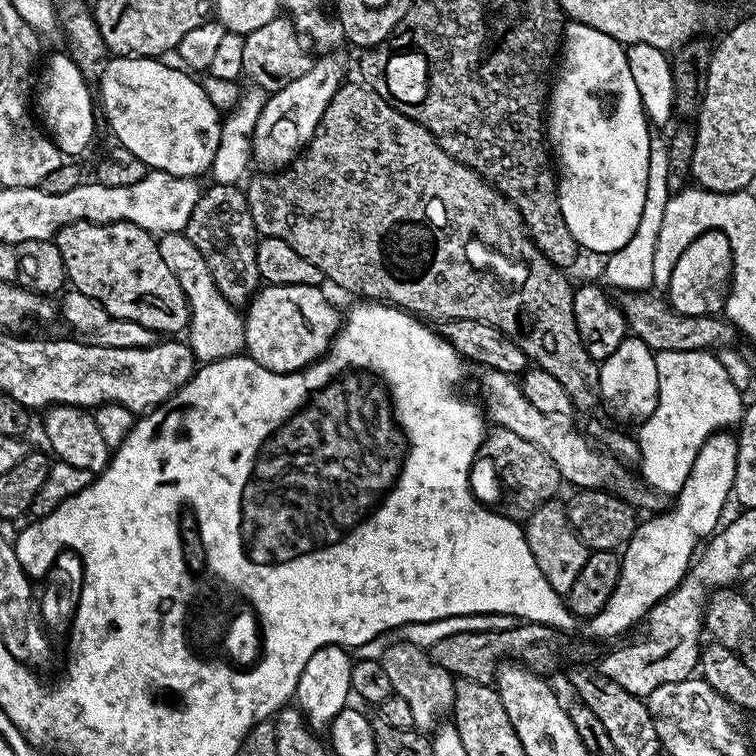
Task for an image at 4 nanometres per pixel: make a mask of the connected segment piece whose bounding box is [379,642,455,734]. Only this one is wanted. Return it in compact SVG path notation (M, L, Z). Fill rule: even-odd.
M389 643L379 662L382 669L386 670L387 677L390 678L393 693L401 696L410 706L415 731L425 734L431 733L441 723L442 718L451 713L454 702L454 677L446 670L442 670L442 666L434 663L427 651L421 648L419 644Z

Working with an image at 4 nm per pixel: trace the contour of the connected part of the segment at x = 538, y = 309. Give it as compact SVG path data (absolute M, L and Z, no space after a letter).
M345 83L326 106L322 114L322 122L318 122L318 130L314 130L314 138L310 138L304 151L279 174L260 175L264 176L256 176L252 181L249 179L246 184L248 213L257 233L260 236L282 238L282 242L294 246L294 250L298 250L302 258L314 262L314 266L322 270L325 281L333 280L338 287L353 292L356 298L363 298L368 302L387 302L428 322L433 322L432 320L486 322L502 330L502 334L512 339L528 355L529 361L535 367L546 370L546 374L554 377L566 389L566 394L570 394L573 409L592 408L595 404L597 407L601 403L600 364L594 358L590 358L578 334L578 322L574 318L574 284L564 277L567 276L565 269L550 262L550 258L546 258L546 254L542 254L542 250L536 248L536 243L528 237L528 227L524 225L522 214L513 206L512 201L507 200L494 185L478 175L473 168L446 154L446 150L442 150L442 146L434 138L430 129L399 112L389 100L382 99L377 92L372 91L363 83Z

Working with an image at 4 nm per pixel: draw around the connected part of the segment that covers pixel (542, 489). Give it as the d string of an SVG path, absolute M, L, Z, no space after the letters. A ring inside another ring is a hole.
M496 426L491 429L490 435L485 439L484 445L480 448L480 454L476 457L476 461L472 464L472 472L468 476L468 484L472 487L473 494L476 499L484 502L488 496L488 468L492 472L496 472L496 480L512 495L512 500L516 504L521 504L525 510L533 510L540 504L546 503L557 495L556 491L562 487L560 471L558 466L554 466L554 462L547 454L538 446L534 446L534 442L526 442L526 438L518 438L518 434L514 434L510 430Z

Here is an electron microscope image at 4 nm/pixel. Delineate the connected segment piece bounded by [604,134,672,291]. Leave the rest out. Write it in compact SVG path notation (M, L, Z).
M655 135L651 140L650 166L647 170L646 202L643 203L642 217L634 237L622 248L611 253L605 260L604 272L607 280L621 291L647 291L653 285L654 252L664 208L672 192L668 186L669 180L669 152L667 139Z

